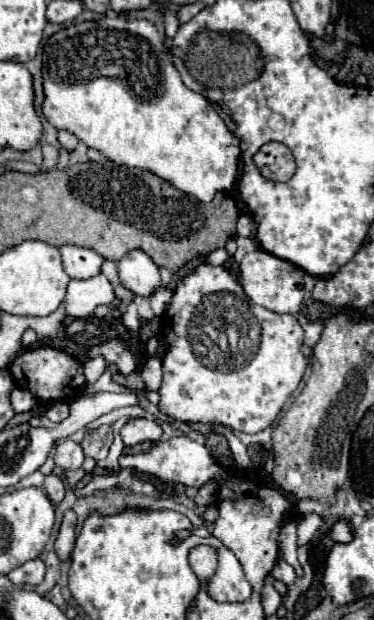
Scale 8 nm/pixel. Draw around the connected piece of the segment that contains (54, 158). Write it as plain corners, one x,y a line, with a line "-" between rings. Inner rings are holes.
42,147
44,153
44,163
42,163
42,171
50,171
56,167
58,163
58,147

